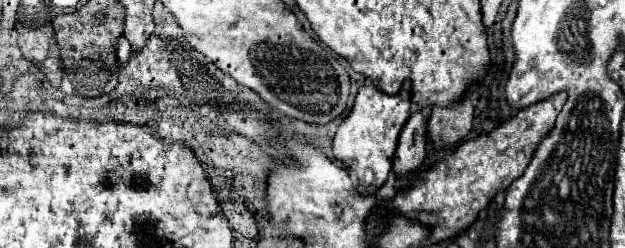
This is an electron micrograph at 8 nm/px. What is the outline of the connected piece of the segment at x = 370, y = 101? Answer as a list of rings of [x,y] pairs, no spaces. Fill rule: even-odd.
[[[409,82],[403,84],[403,88],[397,96],[381,94],[381,92],[377,92],[375,86],[363,86],[357,92],[357,98],[355,98],[355,104],[353,104],[349,116],[337,128],[337,134],[333,138],[333,156],[339,162],[347,164],[349,170],[357,172],[359,181],[357,190],[361,194],[365,194],[365,190],[367,192],[379,190],[389,176],[389,170],[393,164],[393,154],[397,148],[397,138],[399,138],[399,134],[401,134],[401,130],[411,114],[409,92],[411,92]],[[363,176],[374,176],[374,178],[371,181],[366,179],[364,182]],[[370,186],[371,188],[365,188]]]

